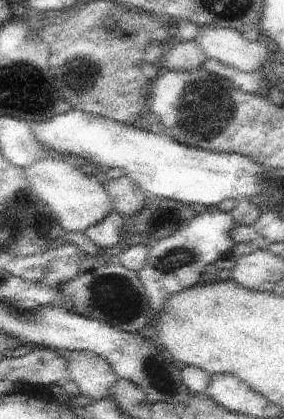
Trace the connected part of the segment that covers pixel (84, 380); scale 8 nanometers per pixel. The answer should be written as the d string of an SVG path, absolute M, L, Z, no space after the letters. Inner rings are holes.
M73 350L69 353L67 361L71 377L79 386L83 396L93 398L95 402L111 397L118 377L105 358L92 351Z

